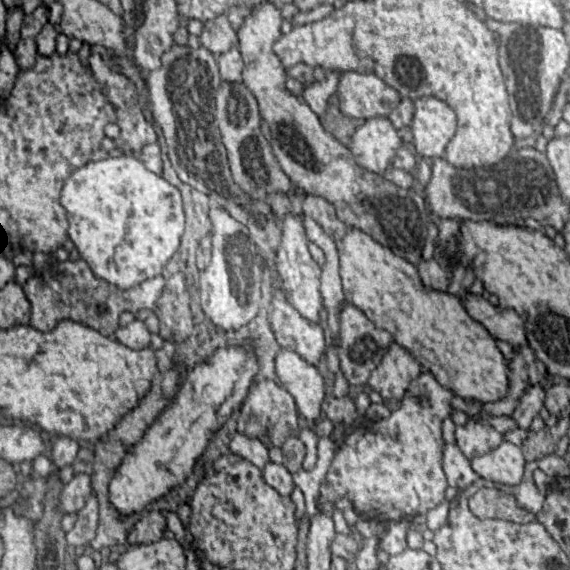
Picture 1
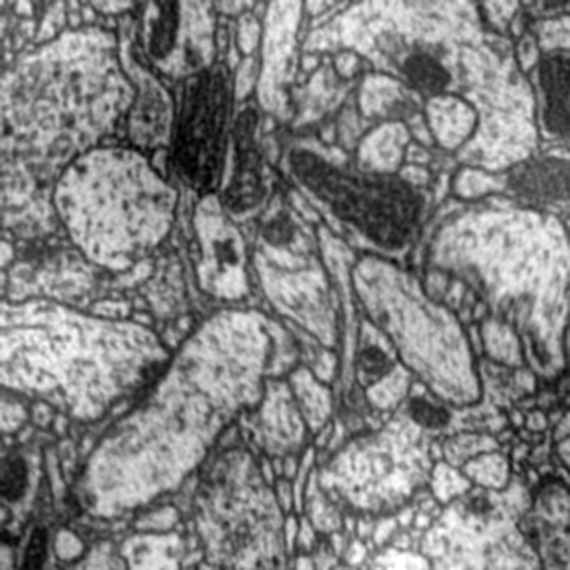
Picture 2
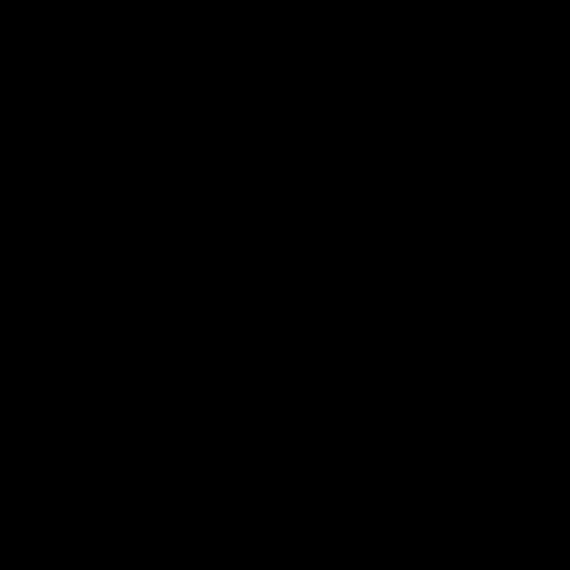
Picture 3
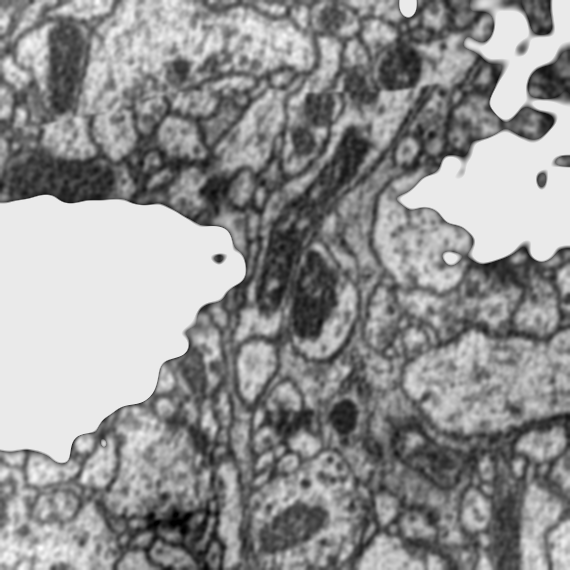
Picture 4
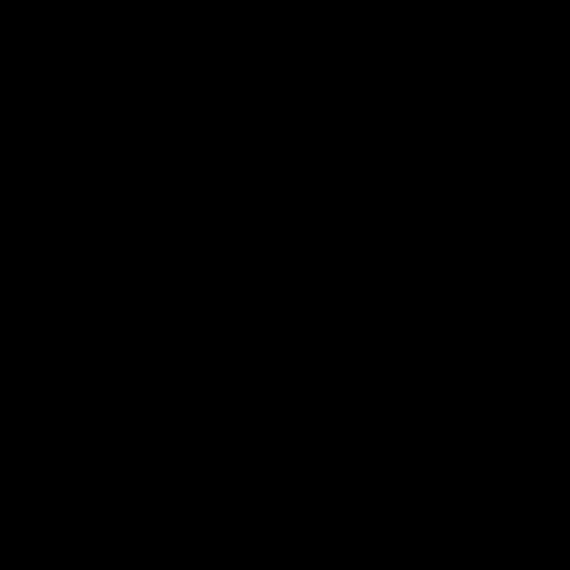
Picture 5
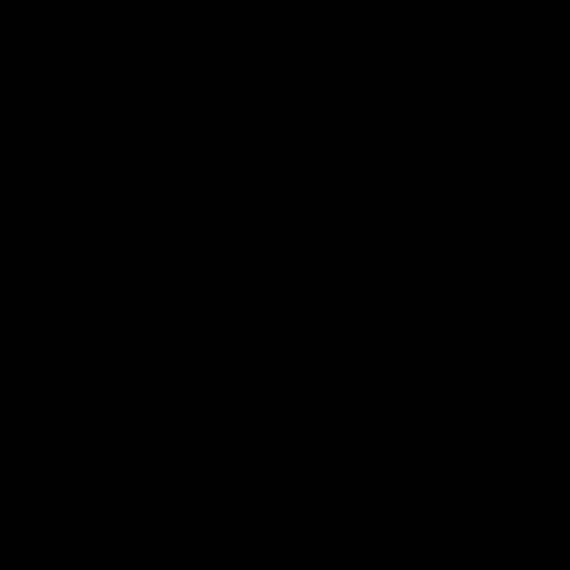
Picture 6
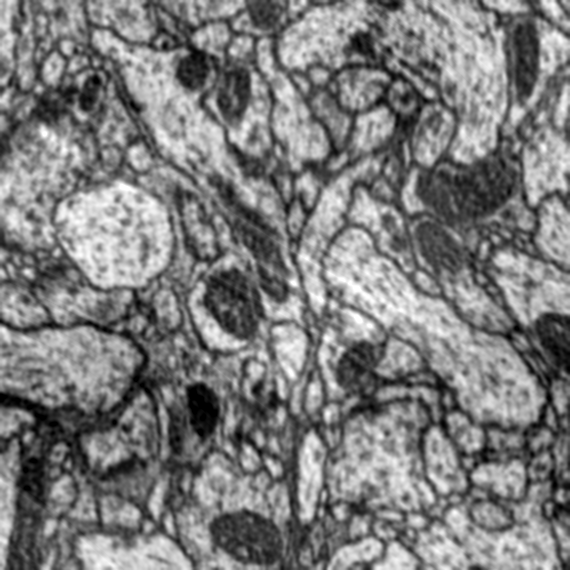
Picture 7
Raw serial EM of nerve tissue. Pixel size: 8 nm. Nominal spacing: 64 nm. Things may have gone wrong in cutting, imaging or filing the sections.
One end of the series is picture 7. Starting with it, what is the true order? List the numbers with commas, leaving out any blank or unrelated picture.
7, 4, 1, 2

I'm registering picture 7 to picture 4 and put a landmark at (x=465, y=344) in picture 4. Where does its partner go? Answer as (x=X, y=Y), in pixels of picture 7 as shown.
(x=92, y=331)

